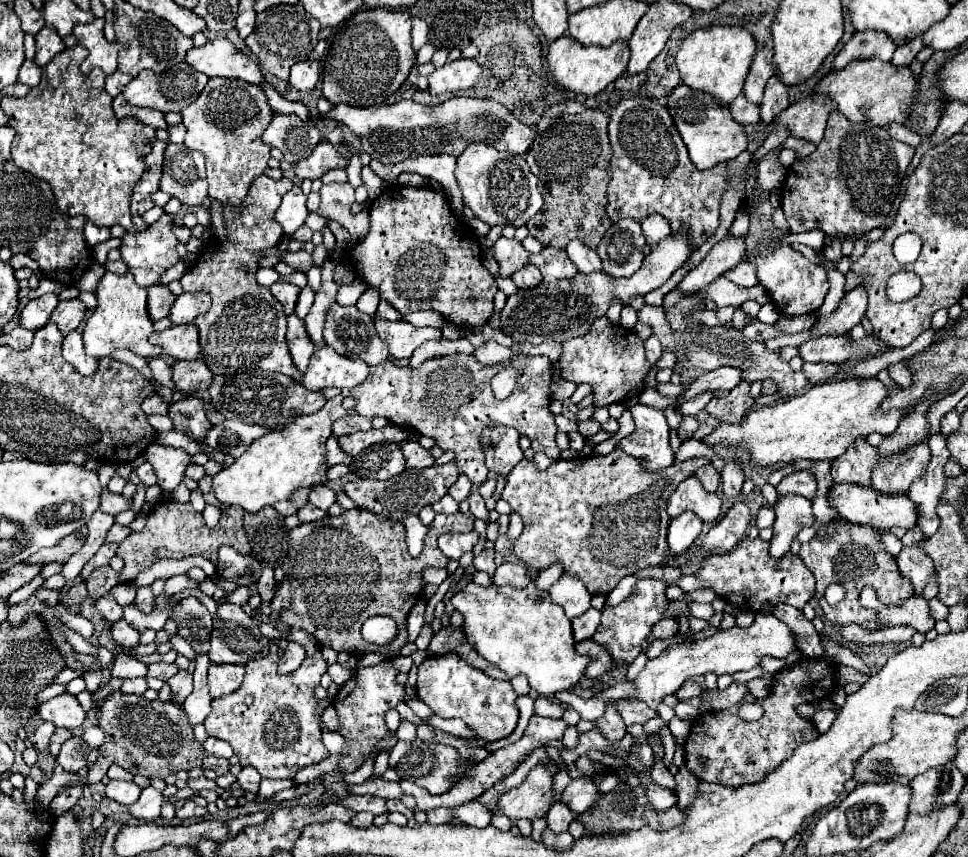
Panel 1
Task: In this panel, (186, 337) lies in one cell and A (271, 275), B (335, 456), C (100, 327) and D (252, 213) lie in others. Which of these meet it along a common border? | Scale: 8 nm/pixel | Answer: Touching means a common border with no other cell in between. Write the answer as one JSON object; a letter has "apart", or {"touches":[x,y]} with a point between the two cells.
{"A":"apart","B":"apart","C":{"touches":[154,344]},"D":{"touches":[199,338]}}

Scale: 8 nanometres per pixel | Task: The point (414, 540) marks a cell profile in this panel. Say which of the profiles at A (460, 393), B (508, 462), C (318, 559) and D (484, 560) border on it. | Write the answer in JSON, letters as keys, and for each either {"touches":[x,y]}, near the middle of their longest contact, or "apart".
{"A":"apart","B":"apart","C":{"touches":[407,543]},"D":"apart"}

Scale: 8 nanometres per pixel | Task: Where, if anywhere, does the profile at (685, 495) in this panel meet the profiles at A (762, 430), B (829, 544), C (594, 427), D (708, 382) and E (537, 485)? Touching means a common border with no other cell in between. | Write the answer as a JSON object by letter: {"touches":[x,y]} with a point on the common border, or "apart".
{"A":"apart","B":"apart","C":"apart","D":"apart","E":{"touches":[672,493]}}

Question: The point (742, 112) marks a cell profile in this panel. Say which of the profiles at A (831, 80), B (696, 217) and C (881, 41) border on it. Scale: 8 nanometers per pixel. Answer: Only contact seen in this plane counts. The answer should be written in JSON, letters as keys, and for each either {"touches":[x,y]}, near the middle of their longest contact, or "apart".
{"A":"apart","B":"apart","C":"apart"}

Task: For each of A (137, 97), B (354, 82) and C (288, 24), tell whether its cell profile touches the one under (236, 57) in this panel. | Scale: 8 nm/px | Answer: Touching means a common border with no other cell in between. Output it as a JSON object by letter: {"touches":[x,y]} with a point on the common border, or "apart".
{"A":{"touches":[197,69]},"B":"apart","C":{"touches":[256,60]}}

